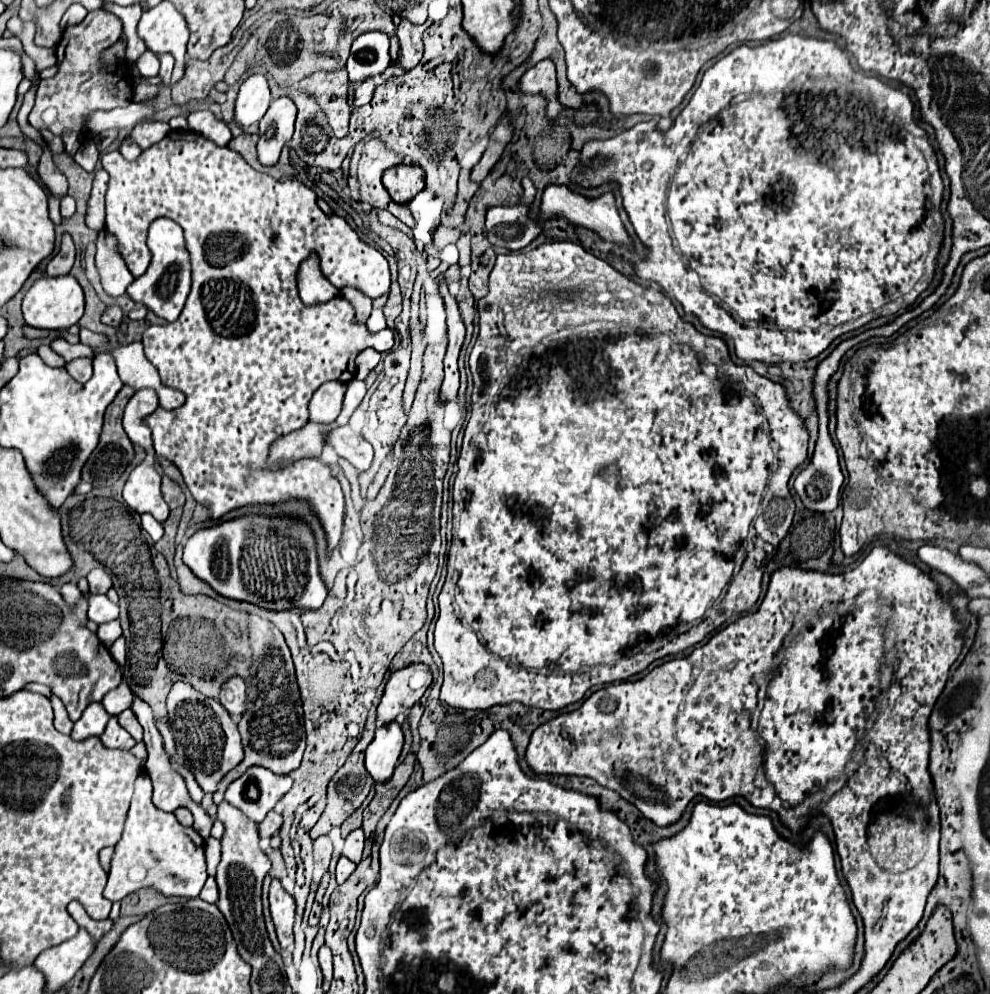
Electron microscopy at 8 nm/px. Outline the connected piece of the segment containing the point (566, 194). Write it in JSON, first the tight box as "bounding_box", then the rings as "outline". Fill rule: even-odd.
{"bounding_box":[540,184,634,250],"outline":[[[548,184],[544,188],[544,192],[542,192],[540,218],[542,220],[548,220],[548,218],[554,218],[554,216],[562,216],[566,220],[572,220],[576,226],[584,226],[584,228],[596,232],[602,240],[608,240],[608,242],[626,246],[628,250],[634,250],[634,242],[628,236],[628,232],[626,232],[626,228],[622,224],[622,218],[618,214],[618,206],[616,206],[614,192],[606,192],[606,194],[598,196],[598,198],[586,198],[580,192],[574,192],[566,184]]]}

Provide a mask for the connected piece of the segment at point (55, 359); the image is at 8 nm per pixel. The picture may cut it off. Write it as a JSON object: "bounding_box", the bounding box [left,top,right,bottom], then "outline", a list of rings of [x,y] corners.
{"bounding_box":[38,346,66,366],"outline":[[[40,346],[38,348],[38,356],[48,364],[48,366],[64,366],[66,364],[66,360],[62,358],[62,356],[58,356],[50,346]]]}

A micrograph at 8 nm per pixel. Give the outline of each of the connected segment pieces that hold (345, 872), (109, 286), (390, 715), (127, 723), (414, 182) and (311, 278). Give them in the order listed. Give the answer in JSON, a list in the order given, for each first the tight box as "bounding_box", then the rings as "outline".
[{"bounding_box":[336,856,356,884],"outline":[[[340,856],[338,866],[336,866],[336,880],[338,880],[338,884],[342,884],[354,870],[356,870],[356,864],[350,862],[346,856]]]},{"bounding_box":[96,228,134,296],"outline":[[[102,228],[96,240],[96,268],[102,278],[102,288],[110,296],[126,294],[126,288],[134,282],[122,254],[118,254],[118,238]]]},{"bounding_box":[378,664,432,726],"outline":[[[410,664],[402,670],[396,670],[388,682],[384,696],[378,704],[378,726],[394,722],[400,714],[412,708],[426,688],[432,684],[430,668],[424,664]]]},{"bounding_box":[118,710,142,742],"outline":[[[124,710],[118,718],[120,718],[120,724],[132,734],[132,738],[134,738],[136,742],[140,742],[140,740],[142,740],[142,726],[140,726],[140,722],[134,718],[134,712],[132,712],[132,710]]]},{"bounding_box":[382,164,424,204],"outline":[[[400,164],[386,170],[382,182],[394,202],[408,204],[424,188],[424,172],[418,166]]]},{"bounding_box":[298,258,338,306],"outline":[[[308,258],[302,262],[302,268],[298,272],[298,290],[300,298],[306,306],[324,304],[338,296],[338,288],[334,288],[320,272],[318,258]]]}]

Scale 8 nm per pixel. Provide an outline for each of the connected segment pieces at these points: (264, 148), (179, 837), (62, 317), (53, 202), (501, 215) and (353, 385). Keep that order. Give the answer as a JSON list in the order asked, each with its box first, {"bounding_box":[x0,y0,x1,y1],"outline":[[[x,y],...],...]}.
[{"bounding_box":[258,98,296,166],"outline":[[[278,98],[272,102],[264,118],[260,120],[258,160],[264,166],[274,166],[280,160],[280,152],[294,134],[296,106],[290,98]]]},{"bounding_box":[104,772,206,902],"outline":[[[142,772],[134,784],[134,798],[126,816],[124,832],[114,846],[112,870],[108,872],[104,896],[116,902],[143,887],[150,887],[164,896],[196,898],[204,888],[206,878],[204,840],[194,828],[182,826],[172,812],[158,810],[152,804],[152,782],[150,776]]]},{"bounding_box":[22,276,84,330],"outline":[[[58,276],[58,278],[40,278],[32,284],[32,288],[24,294],[22,302],[24,320],[28,326],[34,328],[46,328],[46,330],[66,330],[72,324],[78,324],[78,320],[84,314],[84,294],[80,284],[74,276]]]},{"bounding_box":[48,193,62,225],"outline":[[[52,193],[48,195],[48,207],[49,216],[55,225],[59,225],[62,222],[62,216],[60,214],[60,201],[61,198],[56,198]]]},{"bounding_box":[486,178,540,250],"outline":[[[524,178],[524,198],[516,206],[494,206],[486,214],[486,234],[492,246],[506,250],[520,250],[528,246],[538,234],[540,226],[528,218],[528,206],[534,200],[536,188]]]},{"bounding_box":[336,380,366,426],"outline":[[[352,380],[352,382],[348,384],[346,396],[344,396],[342,412],[340,412],[338,420],[336,420],[336,424],[338,424],[338,426],[346,426],[346,424],[348,424],[348,420],[350,420],[352,412],[360,406],[360,402],[362,402],[362,398],[364,398],[364,396],[366,396],[366,384],[364,384],[362,380]]]}]

